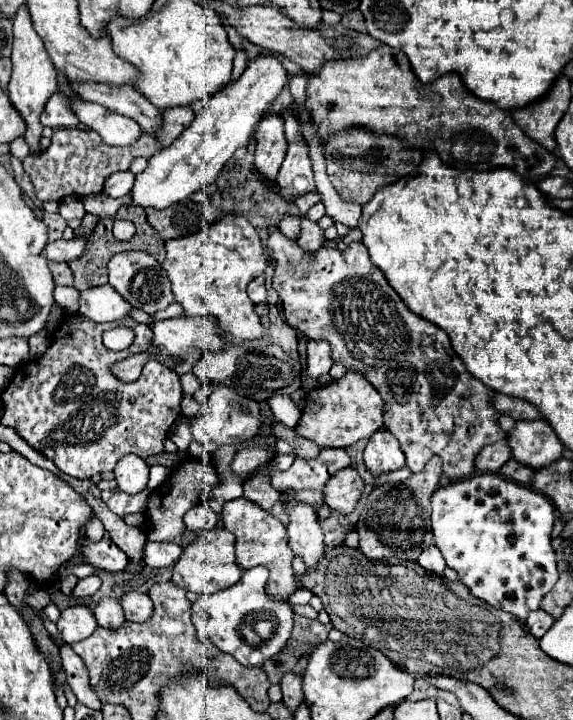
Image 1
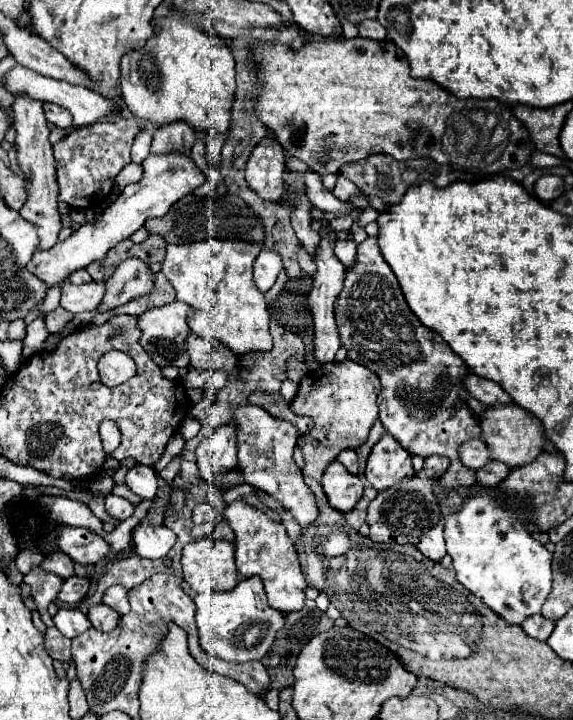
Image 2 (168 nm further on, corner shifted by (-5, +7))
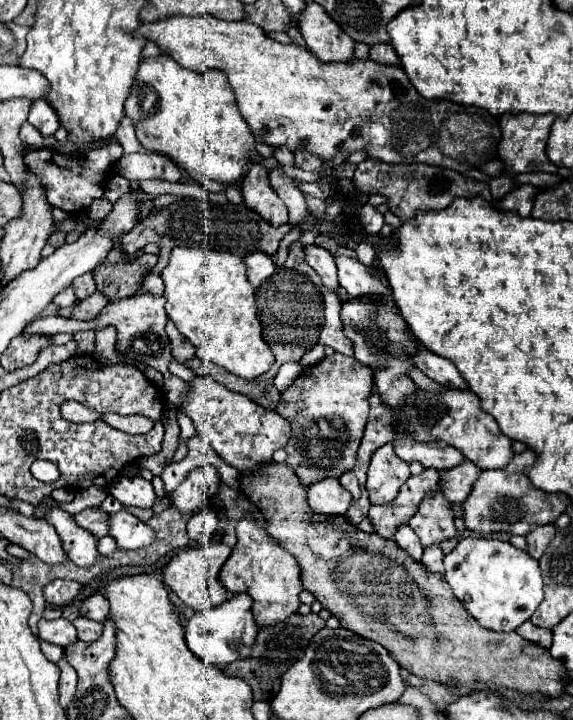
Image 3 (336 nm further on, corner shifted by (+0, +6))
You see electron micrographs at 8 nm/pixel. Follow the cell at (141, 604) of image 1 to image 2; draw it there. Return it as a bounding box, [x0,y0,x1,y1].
[103,586,131,616]

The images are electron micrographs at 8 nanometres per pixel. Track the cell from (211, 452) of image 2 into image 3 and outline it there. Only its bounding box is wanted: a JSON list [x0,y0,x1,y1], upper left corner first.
[170,467,218,515]

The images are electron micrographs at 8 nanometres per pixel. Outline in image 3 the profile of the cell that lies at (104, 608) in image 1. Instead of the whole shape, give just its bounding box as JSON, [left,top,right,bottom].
[74,617,102,643]

